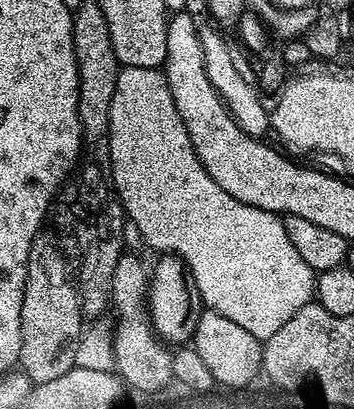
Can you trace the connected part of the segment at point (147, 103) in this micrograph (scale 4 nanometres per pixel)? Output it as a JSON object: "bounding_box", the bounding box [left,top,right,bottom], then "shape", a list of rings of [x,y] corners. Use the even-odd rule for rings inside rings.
{"bounding_box":[108,66,316,340],"shape":[[[131,66],[119,69],[110,113],[108,173],[114,191],[122,201],[124,214],[134,221],[139,236],[152,249],[161,248],[162,226],[170,226],[166,230],[166,242],[174,249],[171,251],[182,259],[192,279],[193,289],[200,302],[202,297],[201,305],[205,309],[228,316],[228,320],[240,324],[240,328],[252,332],[252,336],[265,340],[276,336],[276,332],[280,332],[280,328],[284,328],[284,324],[288,324],[288,320],[292,320],[292,316],[296,316],[296,312],[300,312],[300,308],[307,306],[315,297],[316,271],[304,264],[300,252],[296,252],[292,240],[288,240],[282,218],[244,204],[236,200],[236,196],[228,196],[228,192],[224,192],[212,176],[208,176],[192,148],[184,120],[180,120],[180,112],[176,112],[172,92],[161,69]]]}

